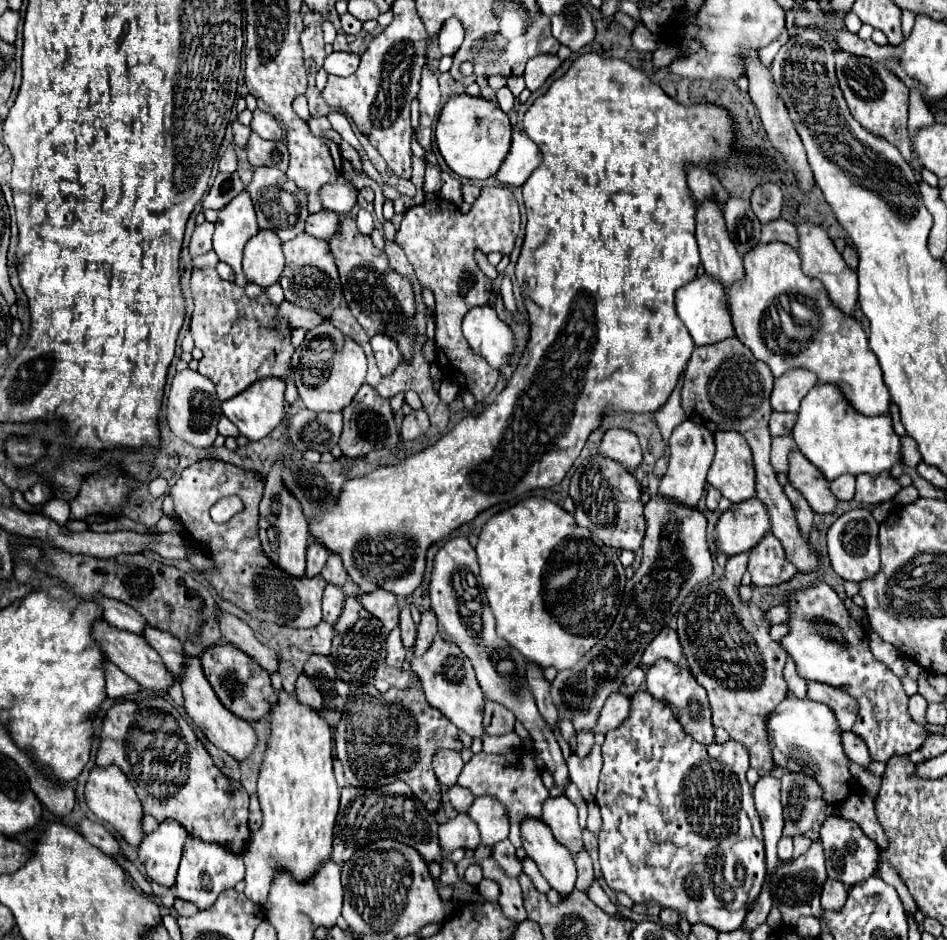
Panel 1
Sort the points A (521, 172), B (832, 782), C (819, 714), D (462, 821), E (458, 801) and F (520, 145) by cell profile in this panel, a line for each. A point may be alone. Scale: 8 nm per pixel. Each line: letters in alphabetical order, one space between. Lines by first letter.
A F
B C
D
E

